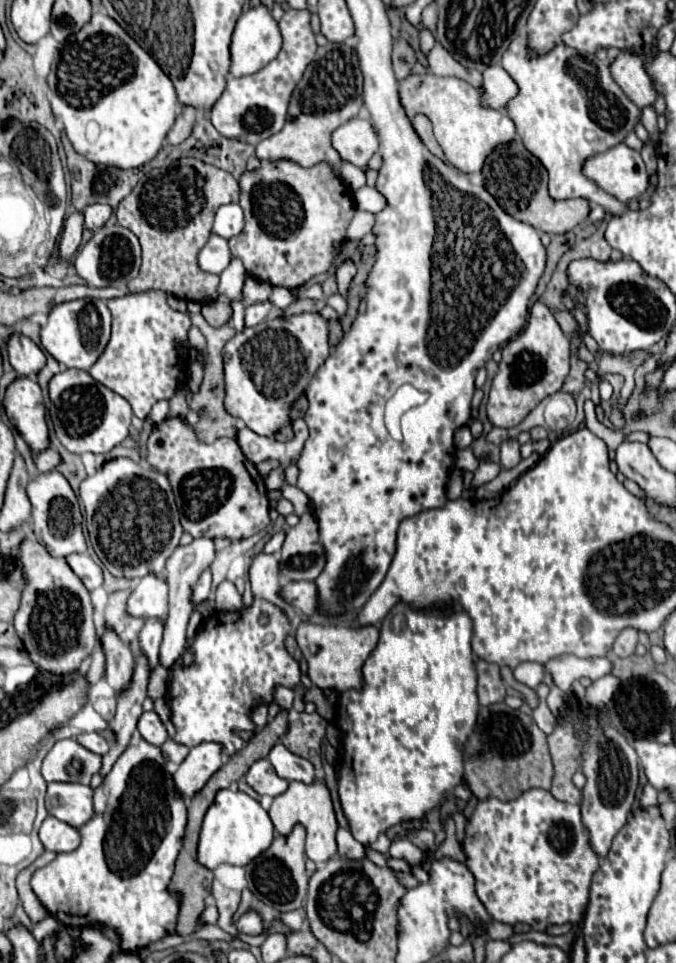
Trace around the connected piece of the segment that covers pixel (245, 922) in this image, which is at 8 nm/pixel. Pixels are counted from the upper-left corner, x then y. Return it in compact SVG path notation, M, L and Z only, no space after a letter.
M250 911L238 919L238 931L246 935L260 935L262 933L262 919L256 911Z

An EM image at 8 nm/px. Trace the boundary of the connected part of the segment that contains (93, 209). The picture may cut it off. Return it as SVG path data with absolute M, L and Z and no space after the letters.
M90 205L84 209L84 229L88 231L96 231L100 227L106 225L106 221L110 219L112 215L112 207L110 205Z

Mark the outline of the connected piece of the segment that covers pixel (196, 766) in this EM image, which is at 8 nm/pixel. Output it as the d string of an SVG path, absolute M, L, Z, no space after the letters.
M200 743L198 747L192 747L180 769L174 773L176 789L184 797L194 797L220 767L222 743Z

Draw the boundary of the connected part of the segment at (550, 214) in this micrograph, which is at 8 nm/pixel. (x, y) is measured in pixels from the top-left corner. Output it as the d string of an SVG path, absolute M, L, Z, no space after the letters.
M516 137L516 141L498 147L484 163L484 185L494 195L494 199L500 203L500 207L512 215L518 221L524 221L532 225L538 231L560 235L576 225L584 223L590 213L590 201L576 197L576 199L562 199L556 201L548 195L548 175L542 163L530 155L530 151L522 145L522 141Z

